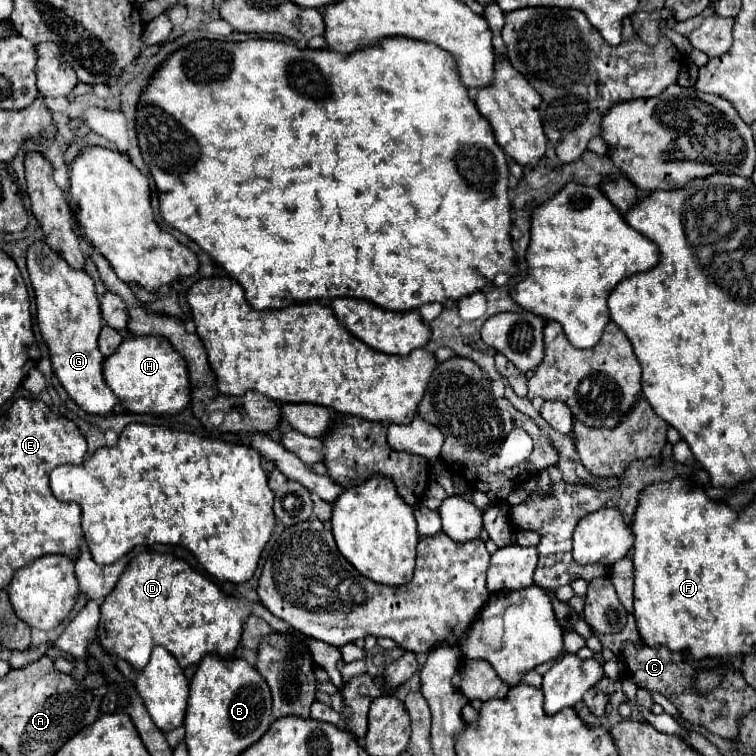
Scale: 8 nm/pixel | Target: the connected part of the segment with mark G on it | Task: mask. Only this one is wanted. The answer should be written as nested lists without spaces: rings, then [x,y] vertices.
[[[36,241],[28,247],[26,265],[36,293],[38,327],[50,351],[54,375],[60,379],[62,387],[76,401],[76,405],[86,413],[112,413],[118,399],[102,379],[104,355],[98,351],[96,343],[102,329],[102,319],[92,277],[86,271],[70,269],[68,263],[58,253],[50,251],[44,241]]]

